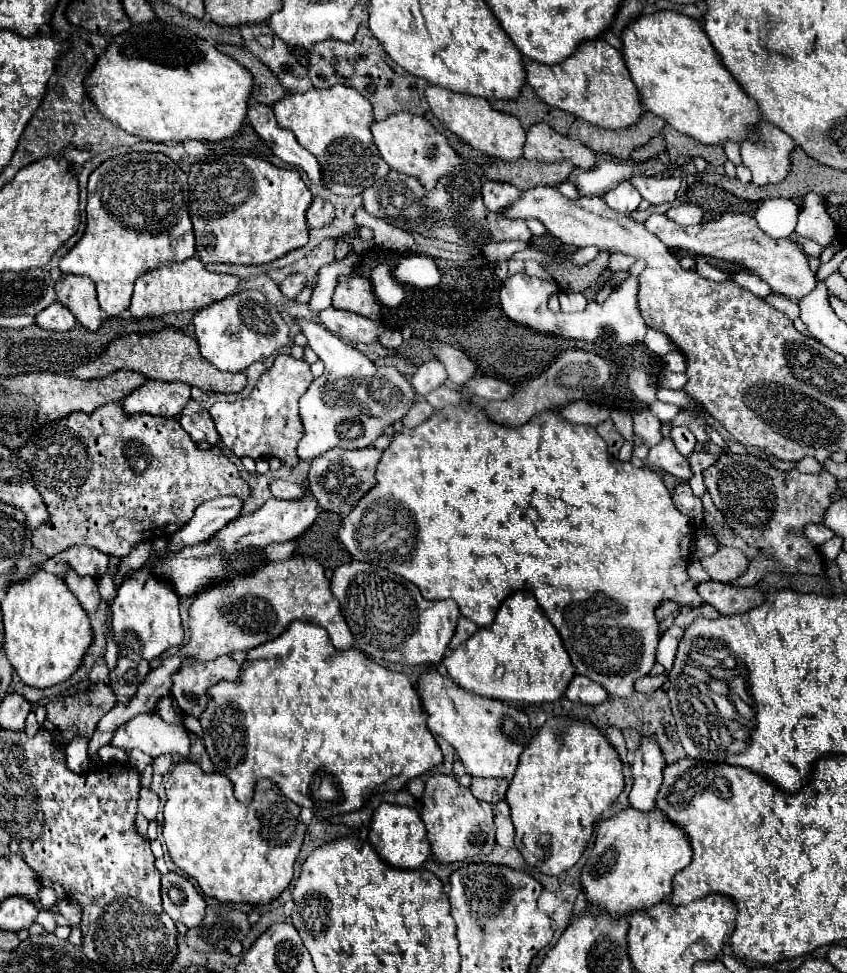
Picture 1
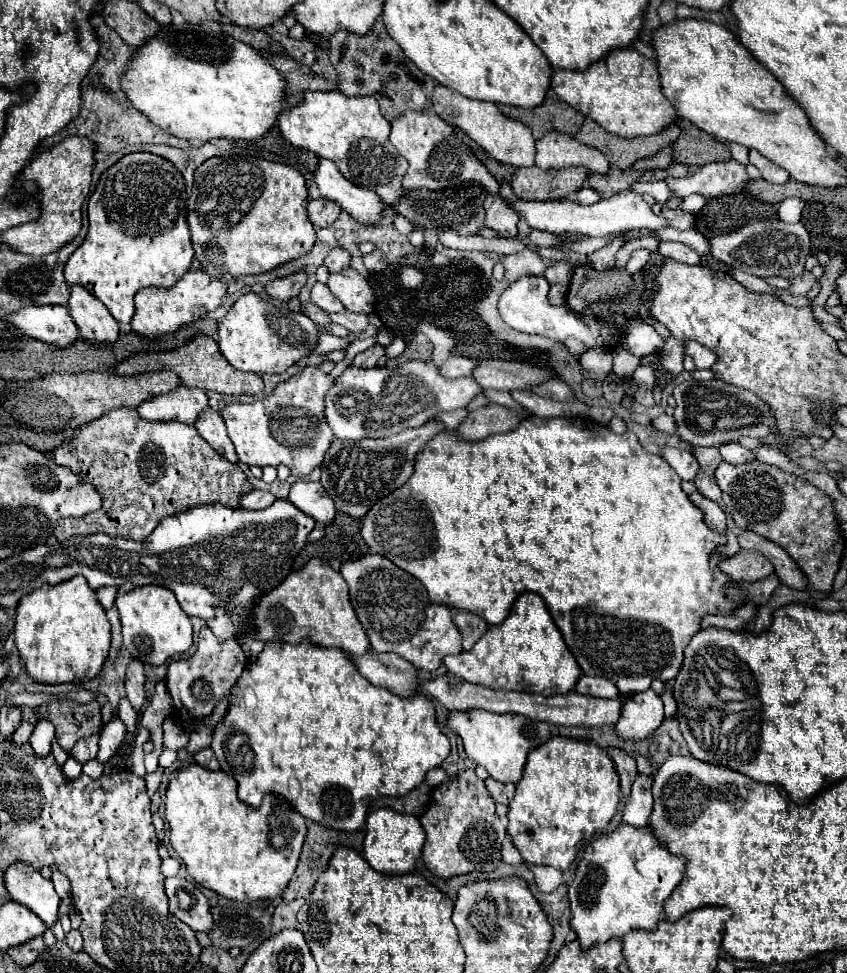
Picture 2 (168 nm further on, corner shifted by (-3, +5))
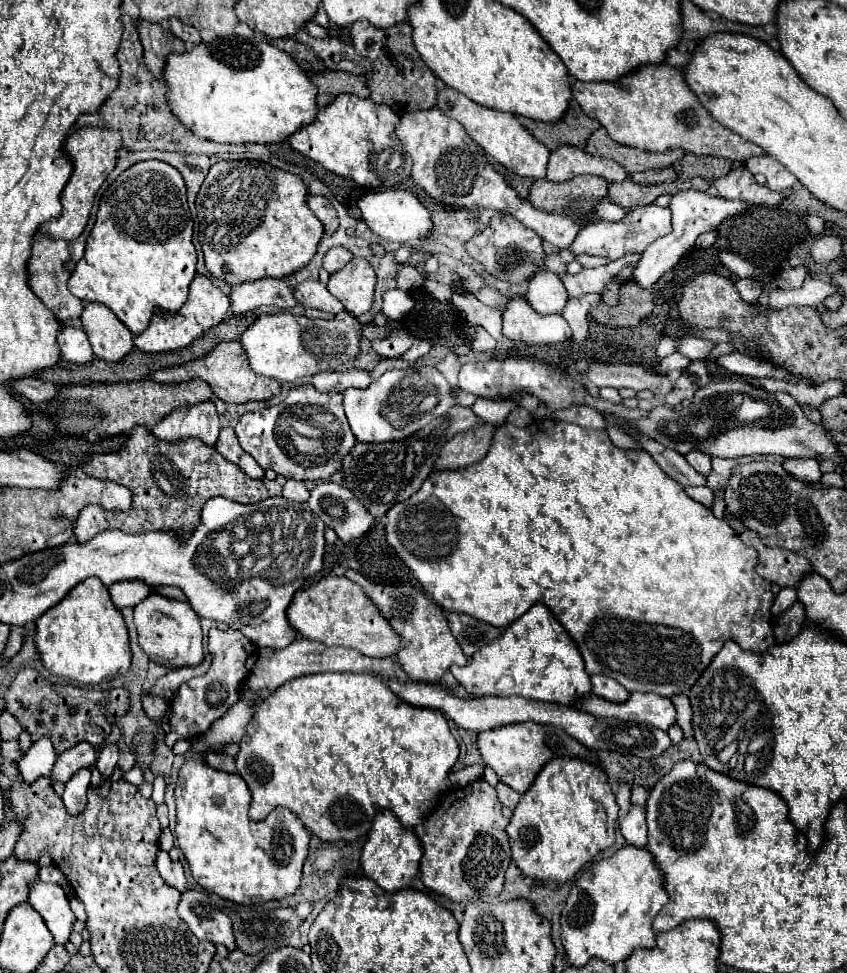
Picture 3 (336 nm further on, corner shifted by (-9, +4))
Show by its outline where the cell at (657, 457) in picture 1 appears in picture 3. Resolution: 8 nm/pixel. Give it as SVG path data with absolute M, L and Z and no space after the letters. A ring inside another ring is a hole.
M692 450L692 452L688 452L688 454L686 454L686 460L688 460L688 464L690 464L694 470L698 470L698 472L704 474L704 476L708 476L708 474L712 472L712 464L710 464L712 456L706 454L706 452L702 452L702 450Z

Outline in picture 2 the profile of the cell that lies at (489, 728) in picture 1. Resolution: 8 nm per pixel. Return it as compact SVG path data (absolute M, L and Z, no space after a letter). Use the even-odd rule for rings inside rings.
M482 709L450 711L446 725L462 737L466 755L476 765L486 767L490 777L494 777L496 781L502 781L502 783L508 783L508 781L518 783L530 749L542 745L550 737L550 725L544 721L532 721L528 717L520 717L514 713L498 715L498 713L488 713Z

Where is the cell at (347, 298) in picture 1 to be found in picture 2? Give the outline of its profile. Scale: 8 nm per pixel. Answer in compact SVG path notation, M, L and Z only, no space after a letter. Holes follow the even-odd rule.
M348 267L342 273L330 275L328 283L330 291L344 303L348 311L364 315L370 315L374 311L374 289L356 269Z

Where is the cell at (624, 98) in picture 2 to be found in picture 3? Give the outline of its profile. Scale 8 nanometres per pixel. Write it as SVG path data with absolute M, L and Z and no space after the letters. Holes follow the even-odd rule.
M668 64L644 66L618 82L572 82L572 90L574 100L582 106L582 110L590 118L596 118L608 130L608 136L618 144L648 152L682 148L684 152L696 156L716 156L732 162L746 162L752 156L766 156L760 146L718 124L708 110L702 108L696 94L692 94L684 74Z

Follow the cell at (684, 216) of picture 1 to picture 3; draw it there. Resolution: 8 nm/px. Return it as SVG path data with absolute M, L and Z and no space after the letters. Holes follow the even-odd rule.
M648 204L648 206L638 206L634 210L628 212L628 218L624 218L622 222L604 222L604 220L596 220L596 222L588 222L588 226L582 226L582 230L578 232L576 240L570 246L570 252L574 254L590 254L590 256L602 256L602 258L610 258L616 260L628 252L642 252L650 242L670 234L672 224L670 224L670 208L660 208L656 204Z

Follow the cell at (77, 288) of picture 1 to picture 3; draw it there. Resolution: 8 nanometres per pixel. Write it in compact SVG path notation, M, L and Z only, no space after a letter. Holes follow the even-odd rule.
M94 302L86 304L80 320L96 358L118 362L132 352L132 332L114 316L112 310L106 310L106 306Z

